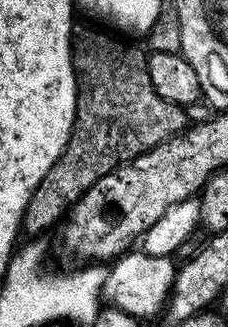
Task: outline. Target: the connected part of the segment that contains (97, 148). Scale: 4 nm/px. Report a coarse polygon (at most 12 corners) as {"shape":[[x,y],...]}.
{"shape":[[80,29],[77,116],[27,202],[47,231],[99,178],[187,127],[144,51]]}

